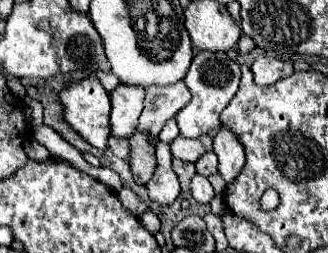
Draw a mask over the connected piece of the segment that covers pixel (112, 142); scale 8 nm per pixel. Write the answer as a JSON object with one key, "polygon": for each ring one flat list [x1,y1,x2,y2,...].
{"polygon":[[109,135,109,149,121,159,125,159,125,161,129,159,129,145,125,145,125,141,121,141,119,137]]}

